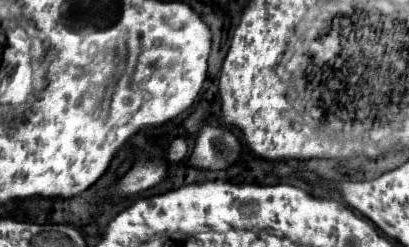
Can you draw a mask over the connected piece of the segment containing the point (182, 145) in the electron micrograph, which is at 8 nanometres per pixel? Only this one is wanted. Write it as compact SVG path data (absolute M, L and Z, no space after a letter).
M176 138L170 144L170 152L168 152L168 160L170 162L180 162L186 156L186 142L182 138Z

